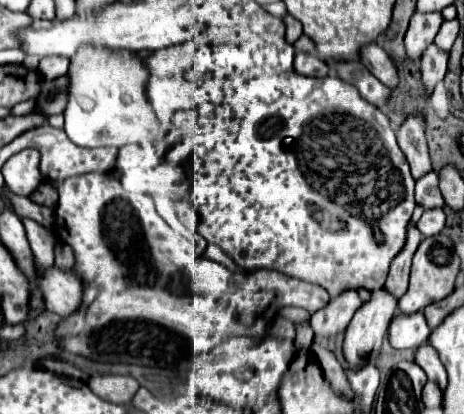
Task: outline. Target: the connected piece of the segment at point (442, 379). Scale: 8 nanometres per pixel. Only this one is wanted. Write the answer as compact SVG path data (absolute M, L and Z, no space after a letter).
M428 342L418 348L416 362L422 366L422 370L426 372L428 380L436 382L440 386L440 390L444 392L446 386L448 386L448 374L446 374L446 368L442 366L438 354L432 350L432 346L428 346Z

